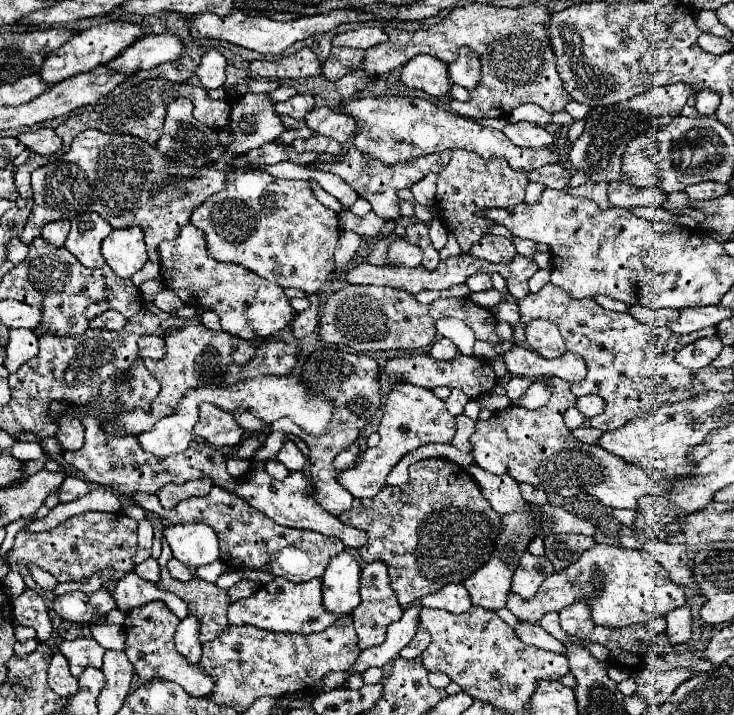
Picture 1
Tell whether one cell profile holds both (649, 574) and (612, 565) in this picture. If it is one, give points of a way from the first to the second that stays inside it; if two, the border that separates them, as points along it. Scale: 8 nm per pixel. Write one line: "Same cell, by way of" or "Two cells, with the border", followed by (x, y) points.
Same cell, by way of (651, 572)

